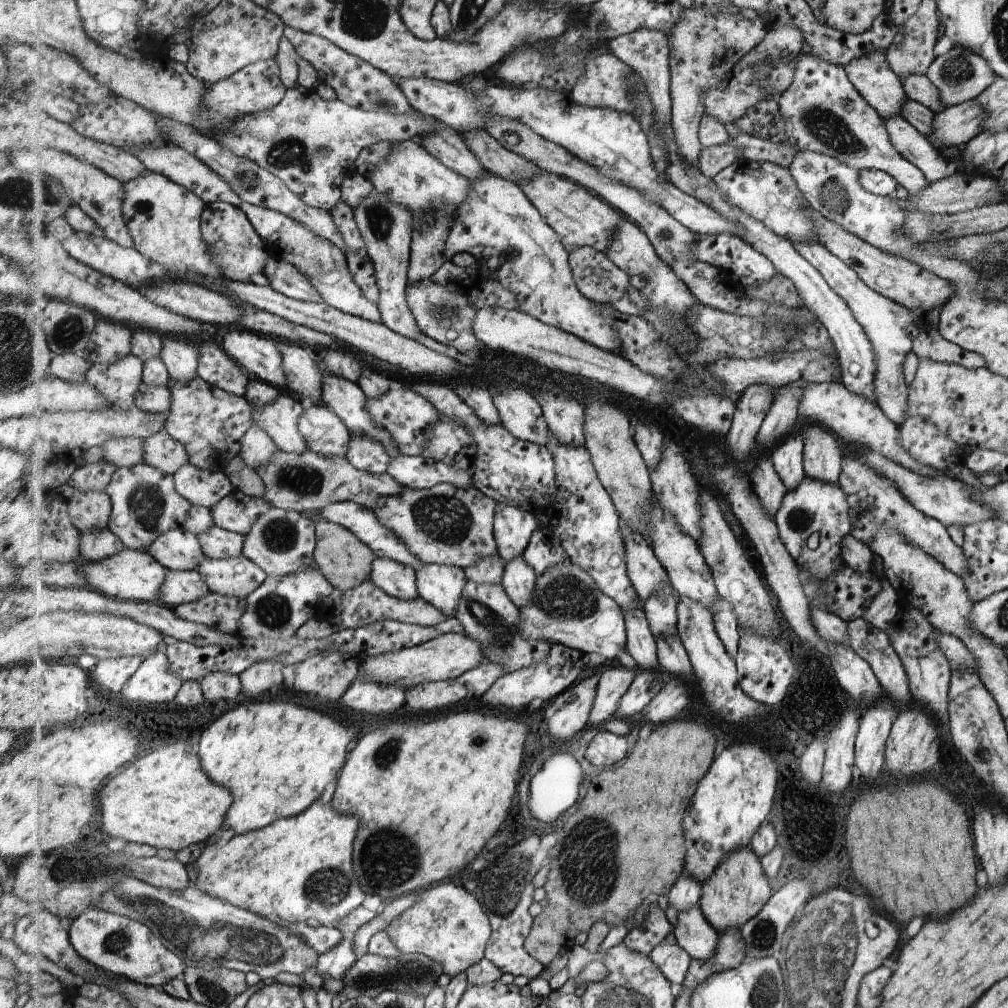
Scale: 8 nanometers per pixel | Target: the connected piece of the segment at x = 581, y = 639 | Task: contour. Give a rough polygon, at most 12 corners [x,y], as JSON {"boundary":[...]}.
{"boundary":[[571,558],[538,575],[523,638],[617,662],[622,606]]}

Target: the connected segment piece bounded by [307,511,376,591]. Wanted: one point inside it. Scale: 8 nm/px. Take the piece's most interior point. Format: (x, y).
(346, 561)

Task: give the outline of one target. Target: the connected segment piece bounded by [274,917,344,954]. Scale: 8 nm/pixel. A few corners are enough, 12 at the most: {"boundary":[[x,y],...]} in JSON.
{"boundary":[[274,918],[319,954],[341,942],[336,926],[309,926],[305,921]]}

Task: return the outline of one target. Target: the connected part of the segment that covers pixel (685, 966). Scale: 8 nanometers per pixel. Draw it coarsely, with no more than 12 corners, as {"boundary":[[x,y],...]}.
{"boundary":[[661,943],[650,957],[671,982],[683,985],[693,959]]}

